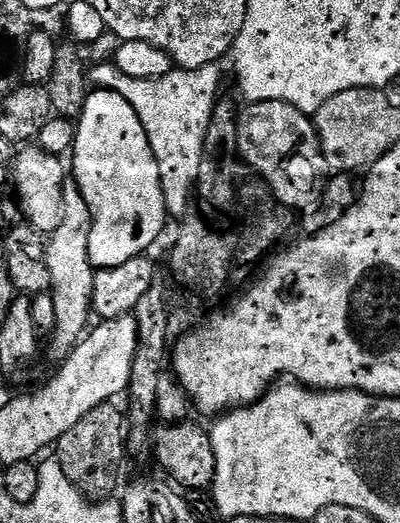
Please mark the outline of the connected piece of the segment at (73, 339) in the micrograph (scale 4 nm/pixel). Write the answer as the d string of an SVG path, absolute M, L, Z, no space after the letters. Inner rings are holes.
M73 180L63 182L60 224L54 229L54 233L49 235L50 247L44 254L44 261L50 273L50 290L54 297L56 316L54 330L49 335L48 341L50 341L50 354L58 358L57 360L65 360L76 349L91 325L90 297L96 269L88 256L91 221L90 209L82 198L78 183Z

